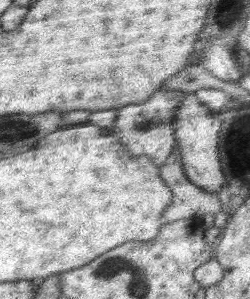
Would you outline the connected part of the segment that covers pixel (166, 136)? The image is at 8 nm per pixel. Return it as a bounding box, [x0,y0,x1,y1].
[122,124,176,168]

